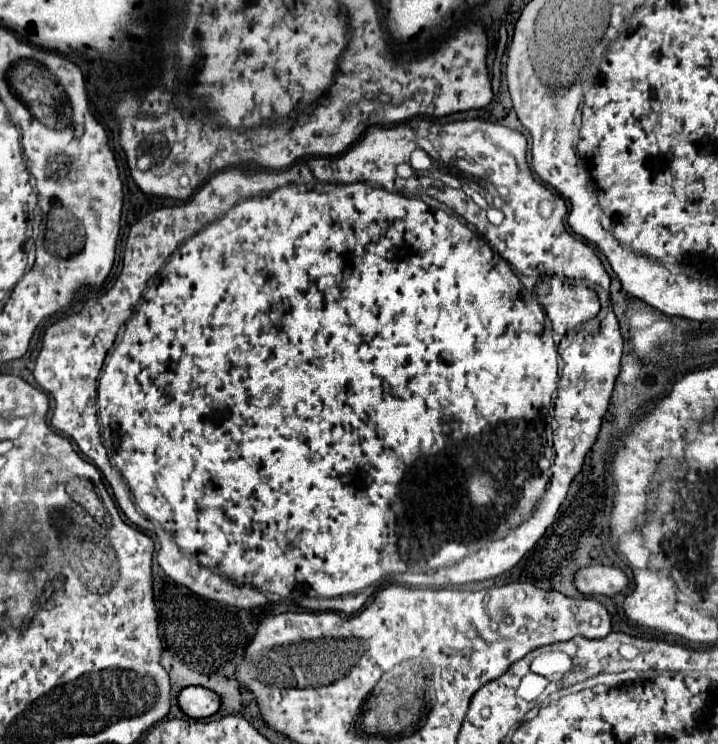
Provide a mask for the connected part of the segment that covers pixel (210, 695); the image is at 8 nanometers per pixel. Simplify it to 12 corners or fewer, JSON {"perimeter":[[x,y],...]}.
{"perimeter":[[186,687],[178,705],[192,719],[206,719],[222,699],[206,687]]}

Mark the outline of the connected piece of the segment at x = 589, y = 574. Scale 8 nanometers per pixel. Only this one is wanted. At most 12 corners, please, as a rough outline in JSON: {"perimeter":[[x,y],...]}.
{"perimeter":[[584,567],[574,583],[584,595],[614,597],[628,589],[618,567]]}

